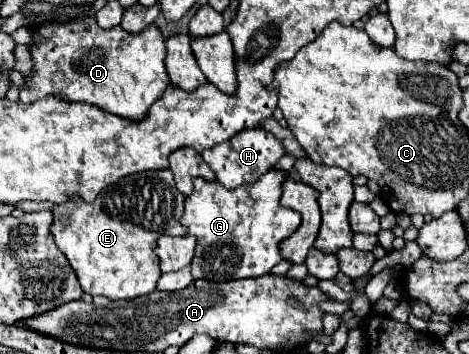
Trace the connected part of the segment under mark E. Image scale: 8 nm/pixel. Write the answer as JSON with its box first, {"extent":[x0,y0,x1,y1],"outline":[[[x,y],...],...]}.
{"extent":[50,170,186,300],"outline":[[[148,170],[120,178],[116,184],[104,188],[94,202],[84,202],[82,198],[70,198],[66,204],[56,204],[52,208],[54,222],[50,226],[52,236],[60,252],[68,258],[74,268],[80,286],[88,294],[104,294],[110,300],[130,300],[156,290],[160,278],[158,256],[154,254],[160,236],[184,236],[186,228],[180,224],[184,210],[184,194],[176,190],[174,176],[170,170]]]}

